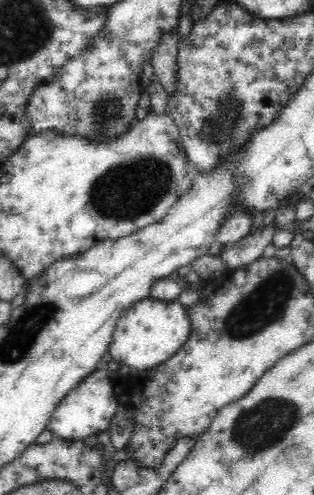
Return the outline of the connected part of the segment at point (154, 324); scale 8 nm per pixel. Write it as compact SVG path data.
M151 296L134 302L121 312L116 322L113 340L108 352L119 365L127 365L135 371L146 371L171 358L186 343L190 335L188 306L178 299L169 302Z

